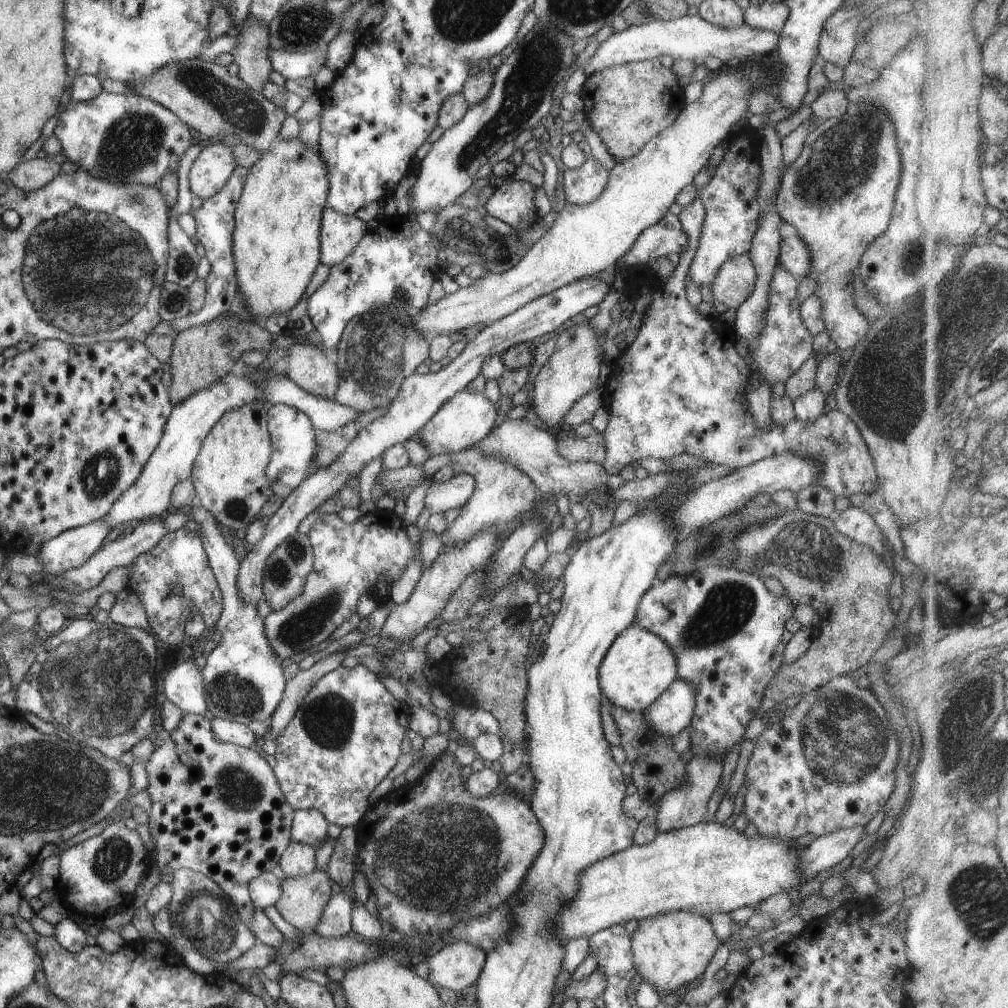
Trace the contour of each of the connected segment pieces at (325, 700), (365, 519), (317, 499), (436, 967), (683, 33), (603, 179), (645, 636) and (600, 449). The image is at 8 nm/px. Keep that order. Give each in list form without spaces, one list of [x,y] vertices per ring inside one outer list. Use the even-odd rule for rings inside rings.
[[[357,665],[352,668],[339,666],[335,668],[335,670],[318,678],[317,682],[314,683],[309,689],[309,692],[303,697],[302,703],[298,706],[293,718],[290,718],[289,724],[287,724],[274,739],[276,744],[274,754],[276,763],[272,769],[279,788],[282,790],[284,799],[294,809],[315,809],[318,813],[322,814],[322,817],[325,818],[329,824],[337,824],[341,829],[345,826],[354,827],[362,817],[361,814],[365,814],[365,810],[367,810],[369,804],[367,797],[369,796],[369,792],[385,778],[385,775],[393,768],[393,765],[397,762],[397,758],[399,758],[399,754],[401,754],[399,744],[401,744],[401,740],[404,737],[406,727],[404,714],[407,714],[407,712],[405,712],[405,710],[407,710],[407,708],[405,708],[403,704],[399,704],[385,689],[378,675],[371,672],[366,666]]]
[[[370,507],[363,509],[362,515],[353,523],[343,522],[336,513],[319,515],[306,535],[313,551],[313,564],[301,594],[289,600],[283,608],[269,611],[263,619],[265,638],[269,640],[273,654],[282,662],[299,658],[323,642],[339,624],[346,622],[347,618],[355,612],[357,600],[373,590],[379,576],[397,580],[403,568],[407,566],[407,562],[418,552],[415,546],[411,546],[407,527],[401,518],[393,511],[376,511]]]
[[[591,275],[567,283],[531,302],[527,302],[511,314],[491,324],[484,325],[482,330],[476,332],[473,338],[465,342],[463,351],[437,372],[429,372],[424,375],[413,373],[404,378],[395,398],[388,405],[387,412],[373,419],[364,427],[359,427],[359,432],[345,446],[343,452],[340,452],[337,458],[325,468],[312,469],[311,473],[293,489],[293,492],[285,496],[279,508],[267,519],[263,538],[256,542],[253,550],[249,550],[243,561],[239,562],[235,584],[237,584],[237,594],[241,596],[241,602],[256,606],[261,599],[265,558],[273,552],[273,548],[279,542],[283,542],[289,534],[299,530],[301,520],[304,520],[309,512],[316,510],[317,506],[325,502],[329,496],[333,496],[337,490],[341,490],[343,486],[347,485],[350,478],[358,477],[363,468],[365,469],[365,465],[373,458],[380,456],[390,446],[403,443],[417,433],[446,400],[449,400],[457,392],[463,391],[465,386],[480,373],[480,366],[485,358],[500,354],[514,344],[520,342],[533,344],[535,341],[547,337],[548,332],[561,326],[571,316],[575,316],[585,308],[599,304],[610,289],[609,284],[601,282]]]
[[[455,940],[426,955],[425,978],[435,988],[447,988],[458,994],[477,980],[485,953],[481,948]]]
[[[683,15],[669,21],[655,20],[639,25],[628,25],[621,32],[614,32],[606,40],[598,42],[597,48],[583,66],[583,74],[588,77],[609,66],[627,63],[629,61],[643,61],[657,59],[659,56],[671,56],[672,60],[689,60],[700,62],[707,56],[719,58],[725,65],[754,54],[766,55],[776,50],[779,34],[769,30],[757,30],[745,23],[731,29],[710,24],[697,15]]]
[[[591,158],[579,167],[563,169],[561,186],[565,202],[577,206],[589,204],[605,190],[610,171],[603,168],[597,159]]]
[[[631,623],[613,639],[601,659],[597,670],[599,688],[602,696],[612,705],[641,713],[673,682],[675,670],[669,646],[665,646],[665,642],[661,642],[656,634]]]
[[[592,431],[586,437],[564,432],[557,437],[557,454],[569,462],[593,461],[601,464],[605,458],[605,442],[601,432]]]

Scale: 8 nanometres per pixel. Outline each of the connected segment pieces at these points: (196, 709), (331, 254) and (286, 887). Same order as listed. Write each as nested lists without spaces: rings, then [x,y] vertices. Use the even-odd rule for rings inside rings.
[[[190,654],[187,659],[177,666],[171,668],[163,678],[163,694],[165,698],[178,706],[184,714],[203,715],[207,710],[207,702],[205,702],[205,688],[202,682],[200,670],[195,666]]]
[[[326,207],[320,220],[319,263],[332,267],[341,262],[370,226],[354,214],[339,214]]]
[[[318,869],[303,876],[286,876],[281,882],[281,896],[273,906],[297,930],[314,930],[323,907],[332,897],[332,883],[327,873]]]

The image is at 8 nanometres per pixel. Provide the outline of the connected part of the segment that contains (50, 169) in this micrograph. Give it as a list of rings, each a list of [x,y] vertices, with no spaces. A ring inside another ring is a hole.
[[[37,157],[19,162],[15,169],[6,174],[6,178],[15,188],[23,192],[31,192],[45,186],[58,172],[60,164],[51,157]]]

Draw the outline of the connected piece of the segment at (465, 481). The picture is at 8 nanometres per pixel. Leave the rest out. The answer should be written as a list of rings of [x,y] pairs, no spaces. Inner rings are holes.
[[[457,471],[449,480],[442,483],[433,483],[428,486],[424,507],[430,514],[445,512],[449,508],[463,506],[474,489],[473,477]]]

